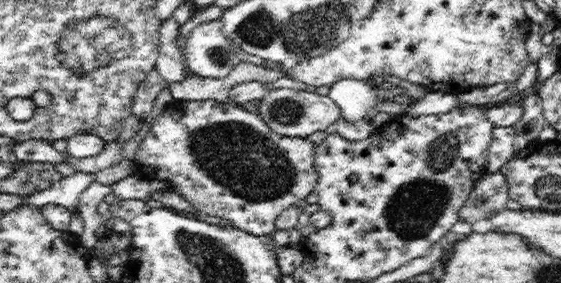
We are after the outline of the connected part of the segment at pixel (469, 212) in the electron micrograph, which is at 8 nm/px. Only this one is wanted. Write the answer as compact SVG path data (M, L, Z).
M504 171L485 172L482 180L474 182L474 190L460 212L460 219L473 223L489 210L502 208L510 199L509 188Z

